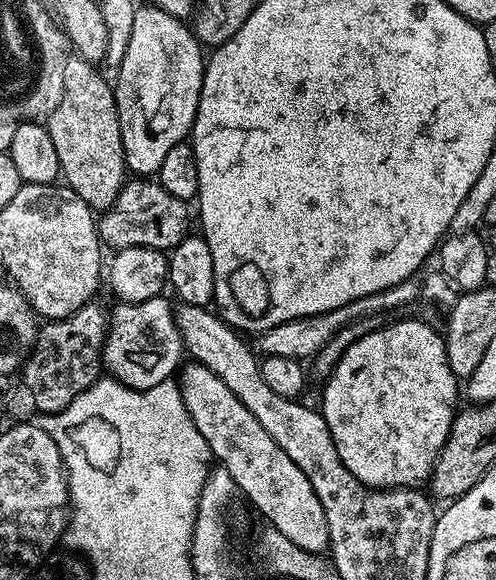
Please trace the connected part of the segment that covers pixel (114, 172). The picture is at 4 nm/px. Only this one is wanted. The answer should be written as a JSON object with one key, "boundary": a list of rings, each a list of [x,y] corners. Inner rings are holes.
{"boundary":[[[76,55],[70,56],[63,71],[63,99],[59,107],[55,107],[53,114],[47,118],[47,128],[51,143],[55,143],[55,151],[59,155],[64,184],[71,191],[75,191],[75,195],[79,195],[79,199],[83,199],[83,203],[87,203],[90,209],[104,211],[113,206],[119,191],[124,187],[127,170],[117,104],[113,98],[113,85],[105,82],[97,74],[97,69],[98,66],[92,61],[84,61]]]}

